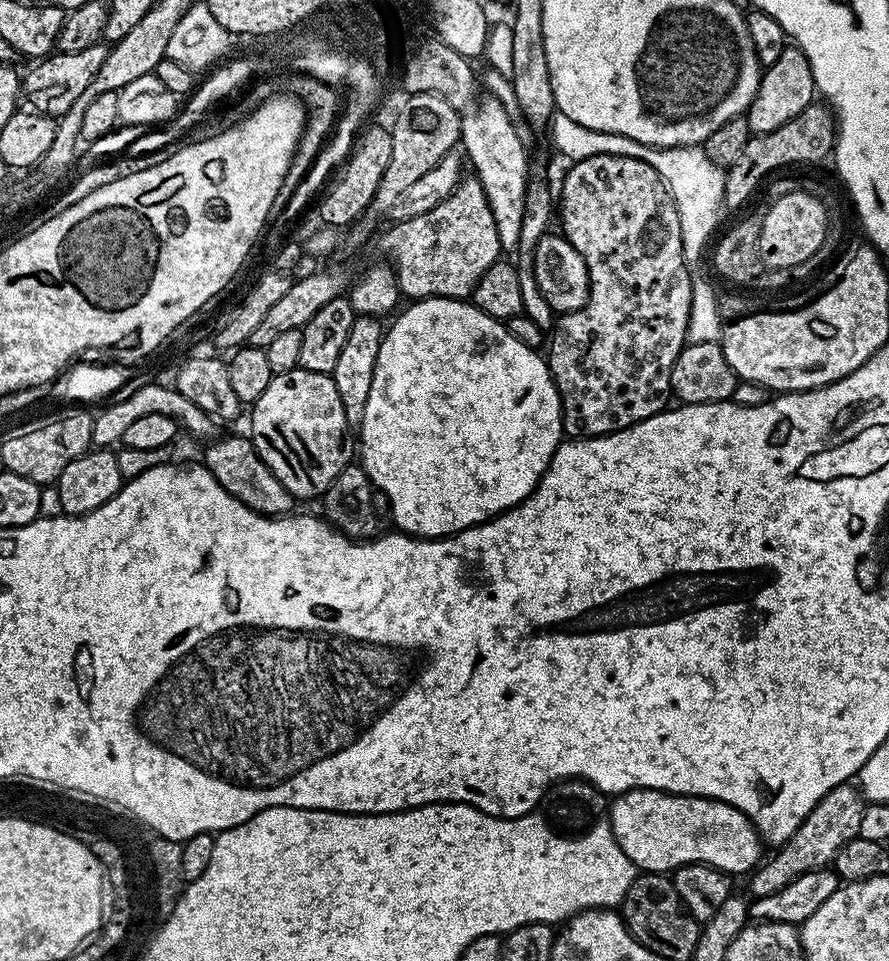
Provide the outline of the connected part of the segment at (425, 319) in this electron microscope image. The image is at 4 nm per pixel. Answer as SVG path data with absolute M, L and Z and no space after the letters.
M429 296L427 300L418 300L409 305L404 313L401 311L391 321L392 329L389 327L385 331L384 341L378 350L370 398L366 398L366 410L358 425L358 460L371 478L373 489L380 491L381 488L384 491L384 496L392 507L392 520L396 523L393 525L399 531L421 538L443 538L501 516L536 491L536 485L540 483L557 446L562 442L560 396L556 393L552 373L548 371L547 359L537 349L512 337L501 321L487 316L467 299L451 300L445 296Z

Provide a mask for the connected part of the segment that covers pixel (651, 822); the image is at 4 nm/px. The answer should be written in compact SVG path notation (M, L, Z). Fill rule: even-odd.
M635 788L621 792L606 812L607 823L612 826L612 833L626 850L626 858L634 862L644 874L671 874L684 864L708 864L719 872L737 874L751 873L761 863L760 848L762 841L756 833L756 827L734 806L707 796L677 796L674 792L659 792L653 788Z

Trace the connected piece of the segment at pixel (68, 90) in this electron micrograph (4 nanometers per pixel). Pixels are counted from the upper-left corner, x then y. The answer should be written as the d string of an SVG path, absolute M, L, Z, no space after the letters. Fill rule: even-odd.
M101 42L77 52L57 51L47 58L33 63L36 65L28 73L23 73L19 103L29 112L37 112L53 118L64 116L66 110L70 110L70 106L74 106L74 102L82 94L82 90L86 90L86 86L90 86L90 82L94 82L94 76L98 74L98 70L102 70L102 64L106 62L109 49L107 43Z

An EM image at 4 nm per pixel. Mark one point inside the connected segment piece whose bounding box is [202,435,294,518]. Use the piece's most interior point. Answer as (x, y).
(233, 460)

